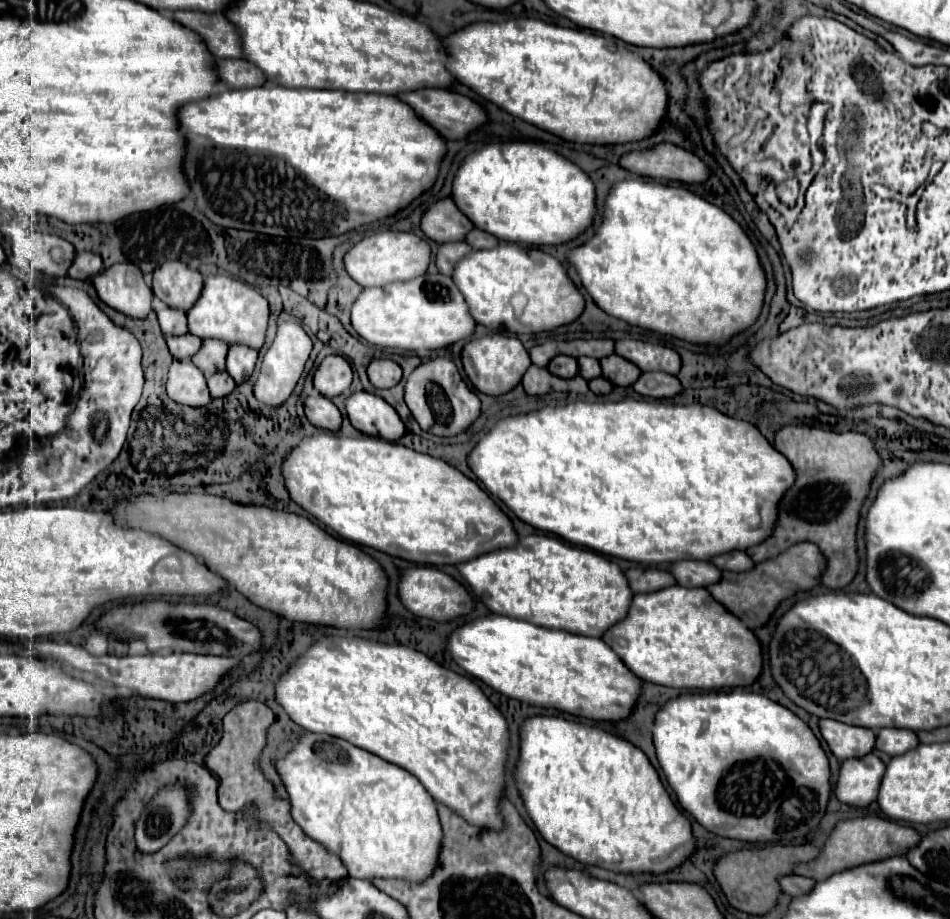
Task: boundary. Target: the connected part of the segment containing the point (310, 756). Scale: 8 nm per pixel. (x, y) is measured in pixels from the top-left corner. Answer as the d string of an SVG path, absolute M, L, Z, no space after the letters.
M306 732L284 758L276 760L276 770L288 792L290 816L302 830L326 846L332 854L340 856L348 868L350 878L426 878L438 860L442 828L436 814L436 804L426 788L404 768L382 760L346 740L328 734Z

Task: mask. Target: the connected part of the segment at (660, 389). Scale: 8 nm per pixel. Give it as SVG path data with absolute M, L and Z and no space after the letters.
M642 372L640 378L632 384L632 388L640 396L650 398L670 398L682 390L678 378L664 372Z

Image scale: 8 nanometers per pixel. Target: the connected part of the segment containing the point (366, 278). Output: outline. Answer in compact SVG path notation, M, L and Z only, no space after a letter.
M382 230L362 238L344 254L344 268L348 276L360 286L384 286L398 280L410 280L426 272L430 264L430 246L426 240L410 232Z

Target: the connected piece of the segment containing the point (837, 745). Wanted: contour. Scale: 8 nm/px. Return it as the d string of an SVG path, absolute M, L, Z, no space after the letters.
M824 718L818 722L818 726L830 752L840 760L864 756L872 752L874 748L876 734L870 728L850 726L850 724L842 724L836 720L824 720Z

